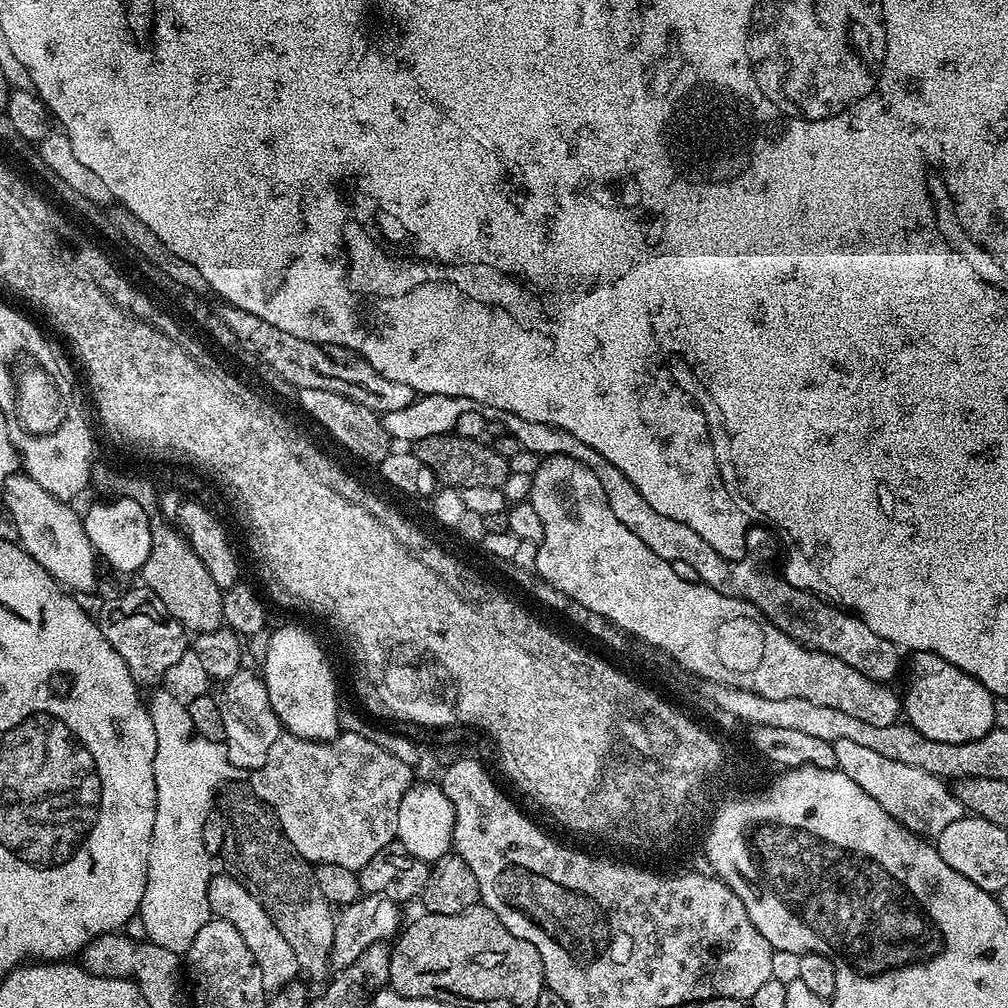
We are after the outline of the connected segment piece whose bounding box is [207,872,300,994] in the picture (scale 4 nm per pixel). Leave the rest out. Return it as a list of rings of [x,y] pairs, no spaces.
[[[215,873],[207,886],[210,913],[215,919],[230,922],[236,928],[260,968],[264,989],[268,994],[276,994],[299,977],[297,955],[291,949],[290,942],[274,926],[268,911],[250,894],[248,888],[235,875],[226,874]]]

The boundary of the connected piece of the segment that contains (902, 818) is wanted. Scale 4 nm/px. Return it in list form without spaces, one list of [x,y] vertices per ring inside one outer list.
[[[842,738],[834,744],[836,767],[846,778],[858,782],[886,814],[890,814],[902,826],[906,826],[917,836],[935,838],[950,826],[950,822],[958,822],[966,814],[966,810],[952,793],[951,787],[941,777],[931,776],[926,770],[918,770],[918,766],[906,766],[906,762],[894,762],[894,758],[882,758],[874,750],[849,742]]]

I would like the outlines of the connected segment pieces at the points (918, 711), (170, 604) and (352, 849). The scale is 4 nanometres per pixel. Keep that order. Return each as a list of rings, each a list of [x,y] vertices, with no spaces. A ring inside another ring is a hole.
[[[914,652],[911,653],[910,659],[912,661],[909,664],[907,661],[906,664],[908,689],[902,692],[902,712],[907,723],[917,728],[926,738],[936,742],[954,742],[955,744],[974,742],[997,727],[997,697],[993,696],[990,690],[986,690],[986,686],[982,686],[982,682],[978,682],[978,678],[958,670],[958,666],[946,662],[946,658],[942,658],[933,652]]]
[[[157,523],[153,527],[150,554],[140,568],[139,579],[144,579],[141,580],[143,587],[162,598],[162,606],[166,606],[166,610],[170,610],[174,619],[189,633],[199,634],[218,630],[224,624],[223,591],[218,582],[210,578],[210,570],[202,566],[202,558],[194,554],[188,539],[181,536],[171,523],[168,524]]]
[[[341,731],[331,742],[303,740],[301,736],[281,734],[278,742],[270,746],[266,762],[251,773],[250,792],[274,813],[294,850],[298,850],[298,854],[302,854],[309,864],[333,863],[359,873],[366,862],[378,854],[378,850],[397,839],[398,806],[406,790],[414,783],[412,772],[413,765],[394,758],[394,754],[382,750],[382,746],[374,742],[366,742],[366,738],[358,734]]]

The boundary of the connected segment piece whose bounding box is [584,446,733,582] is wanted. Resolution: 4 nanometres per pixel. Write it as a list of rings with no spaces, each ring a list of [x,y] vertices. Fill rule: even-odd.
[[[586,446],[584,447],[584,456],[588,456],[586,467],[594,470],[598,482],[602,482],[602,490],[606,494],[610,510],[616,512],[618,522],[622,522],[635,536],[642,538],[642,542],[646,542],[646,546],[650,546],[650,550],[654,550],[654,554],[658,554],[663,560],[675,562],[677,565],[689,564],[700,575],[697,577],[704,582],[713,579],[711,577],[712,564],[716,564],[718,575],[728,576],[731,574],[733,565],[727,560],[722,560],[710,546],[710,542],[706,542],[698,533],[690,530],[690,526],[686,526],[682,522],[674,522],[674,518],[666,518],[662,514],[658,514],[658,510],[651,508],[646,502],[646,498],[642,498],[642,494],[638,494],[638,490],[629,482],[626,474],[615,468],[610,462],[606,462],[606,458],[602,458],[602,454],[598,454],[598,450]]]

